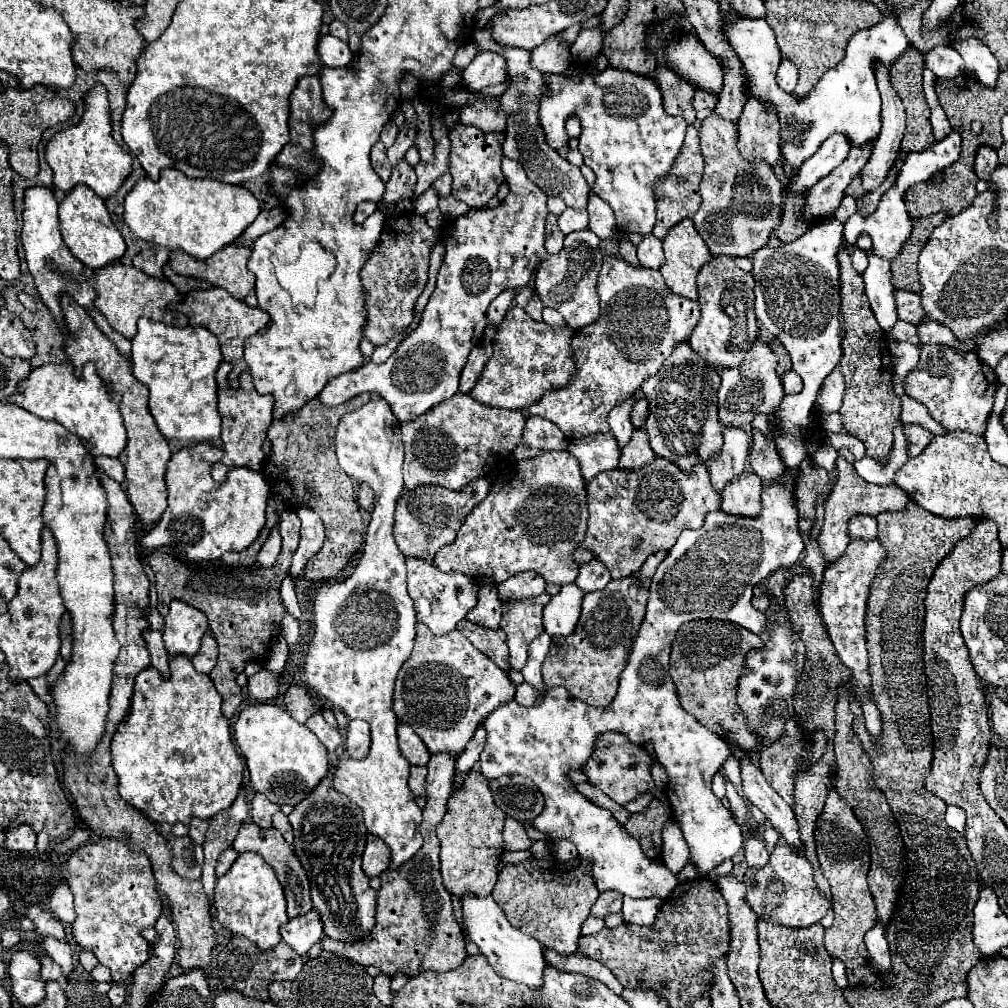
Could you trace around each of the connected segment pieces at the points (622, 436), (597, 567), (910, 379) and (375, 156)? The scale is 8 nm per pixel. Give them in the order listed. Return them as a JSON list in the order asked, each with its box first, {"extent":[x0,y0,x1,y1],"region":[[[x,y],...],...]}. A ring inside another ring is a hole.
[{"extent":[608,396,636,446],"region":[[[636,396],[626,398],[622,404],[614,406],[610,410],[610,416],[608,416],[610,430],[616,436],[616,440],[620,442],[620,446],[624,446],[630,440],[632,432],[634,432],[634,426],[630,426],[630,412],[632,412],[634,402],[636,402]]]},{"extent":[576,558,612,592],"region":[[[594,558],[592,562],[580,566],[580,576],[578,576],[576,584],[584,592],[592,592],[592,590],[602,590],[610,580],[612,578],[610,578],[610,572],[606,570],[606,566]]]},{"extent":[906,344,998,436],"region":[[[926,344],[922,346],[918,366],[906,376],[906,394],[922,402],[930,416],[946,430],[966,430],[982,436],[986,416],[992,412],[992,396],[998,388],[996,376],[986,376],[988,370],[990,368],[982,364],[976,352],[970,352],[970,356],[958,356],[958,352],[950,352],[950,348]]]},{"extent":[370,140,392,182],"region":[[[378,140],[374,146],[372,146],[372,152],[370,152],[370,162],[372,162],[372,168],[374,172],[382,178],[382,182],[388,182],[390,174],[392,174],[392,164],[386,156],[386,146]]]}]

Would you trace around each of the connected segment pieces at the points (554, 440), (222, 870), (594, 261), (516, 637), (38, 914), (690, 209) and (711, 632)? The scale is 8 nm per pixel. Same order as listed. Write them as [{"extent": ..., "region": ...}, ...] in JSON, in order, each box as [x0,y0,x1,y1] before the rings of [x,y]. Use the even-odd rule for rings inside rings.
[{"extent":[514,416,568,460],"region":[[[528,416],[524,424],[522,440],[514,448],[514,458],[526,460],[526,458],[534,458],[548,450],[566,450],[566,446],[568,442],[556,424],[540,416]]]},{"extent":[216,848,238,878],"region":[[[226,848],[220,856],[218,856],[218,864],[216,864],[216,876],[220,878],[220,876],[224,876],[228,870],[230,870],[230,866],[234,864],[234,860],[238,858],[238,852],[234,850],[234,848]]]},{"extent":[536,230,602,330],"region":[[[592,230],[572,232],[566,235],[562,252],[558,252],[554,256],[546,256],[536,270],[536,292],[542,300],[542,304],[562,312],[562,316],[566,318],[566,322],[572,330],[578,330],[578,328],[598,320],[598,316],[600,316],[600,298],[596,294],[596,280],[598,280],[598,272],[602,266],[602,254],[600,254],[598,244],[600,244],[600,238]]]},{"extent":[500,594,550,670],"region":[[[548,594],[524,600],[514,598],[502,600],[500,628],[506,632],[510,670],[522,670],[526,666],[528,646],[544,630],[542,610],[548,602],[550,602]]]},{"extent":[26,906,68,940],"region":[[[32,906],[32,908],[28,908],[26,916],[36,924],[36,932],[40,936],[52,936],[58,940],[68,940],[66,928],[62,924],[58,924],[58,920],[54,920],[54,916],[50,916],[48,910]]]},{"extent":[652,124,704,238],"region":[[[690,124],[682,150],[678,154],[678,158],[672,164],[672,170],[654,184],[654,198],[656,198],[656,226],[652,230],[652,234],[656,238],[664,238],[666,232],[678,224],[684,218],[692,218],[698,212],[700,206],[700,180],[702,180],[702,170],[704,170],[704,160],[702,160],[702,152],[700,152],[700,142],[698,142],[698,130]]]},{"extent":[670,620,762,754],"region":[[[722,620],[686,622],[676,632],[670,656],[670,676],[676,684],[676,694],[682,708],[702,722],[708,730],[722,736],[724,742],[740,746],[752,754],[758,748],[758,736],[748,728],[744,712],[736,704],[738,678],[744,670],[744,658],[750,650],[762,648],[762,638],[750,630]]]}]

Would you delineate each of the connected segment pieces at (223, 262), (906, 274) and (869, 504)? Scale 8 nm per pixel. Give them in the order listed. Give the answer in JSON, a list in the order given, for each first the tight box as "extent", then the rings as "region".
[{"extent":[170,244,256,300],"region":[[[230,244],[230,248],[224,248],[222,252],[216,252],[214,256],[206,258],[206,260],[196,260],[192,256],[188,256],[186,252],[182,250],[176,250],[170,254],[170,266],[174,268],[174,272],[178,274],[184,274],[184,276],[194,276],[194,278],[202,278],[218,288],[224,288],[228,290],[234,298],[238,300],[244,300],[244,296],[248,292],[254,290],[254,280],[256,276],[248,270],[248,258],[250,258],[250,246],[236,246],[236,244]]]},{"extent":[892,212,946,292],"region":[[[936,212],[926,218],[916,218],[912,220],[912,234],[910,238],[902,244],[900,252],[892,260],[892,280],[898,290],[908,290],[908,292],[920,292],[920,280],[918,280],[918,270],[916,262],[926,246],[926,240],[930,232],[942,224],[946,218],[946,212]]]},{"extent":[818,458,908,564],"region":[[[844,458],[836,460],[836,472],[838,472],[838,480],[834,482],[834,488],[824,504],[824,524],[822,524],[822,530],[818,536],[818,546],[822,550],[826,564],[836,562],[844,554],[846,546],[850,544],[848,522],[852,516],[858,516],[858,514],[878,516],[880,512],[900,512],[908,502],[908,496],[904,498],[904,492],[896,484],[888,484],[888,486],[868,484],[864,478],[860,478],[856,474],[854,466],[848,464]]]}]

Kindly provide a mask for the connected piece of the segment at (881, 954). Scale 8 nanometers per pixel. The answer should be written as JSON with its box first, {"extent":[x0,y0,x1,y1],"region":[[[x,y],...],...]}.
{"extent":[864,924,890,970],"region":[[[876,924],[872,930],[866,932],[864,942],[870,952],[872,965],[875,965],[877,969],[890,970],[890,950],[888,950],[888,942],[884,936],[884,928],[880,924]]]}

